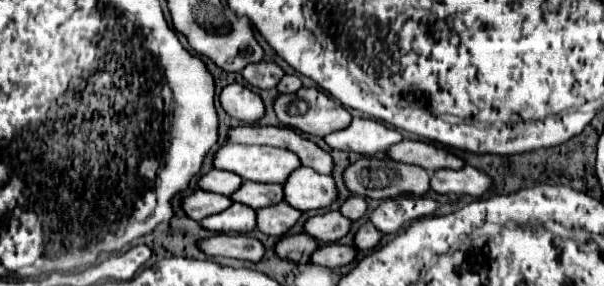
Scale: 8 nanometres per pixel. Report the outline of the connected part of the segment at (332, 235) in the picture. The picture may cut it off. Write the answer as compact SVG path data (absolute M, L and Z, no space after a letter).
M327 212L313 216L305 222L305 232L311 234L319 244L331 244L341 240L351 230L351 220L339 212Z

